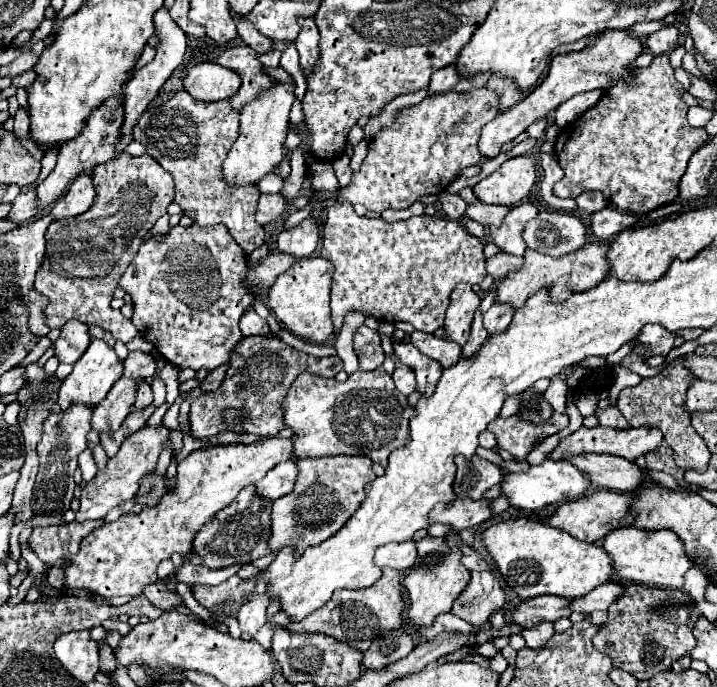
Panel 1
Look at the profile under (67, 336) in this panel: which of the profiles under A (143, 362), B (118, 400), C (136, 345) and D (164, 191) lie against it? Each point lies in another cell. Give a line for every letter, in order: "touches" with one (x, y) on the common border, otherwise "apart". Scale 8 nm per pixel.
A: apart
B: apart
C: apart
D: touches (75, 319)

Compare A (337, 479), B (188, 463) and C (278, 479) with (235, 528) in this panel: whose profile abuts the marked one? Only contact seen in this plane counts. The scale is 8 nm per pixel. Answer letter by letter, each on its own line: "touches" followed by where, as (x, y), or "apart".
A: touches (271, 526)
B: touches (217, 512)
C: touches (261, 494)

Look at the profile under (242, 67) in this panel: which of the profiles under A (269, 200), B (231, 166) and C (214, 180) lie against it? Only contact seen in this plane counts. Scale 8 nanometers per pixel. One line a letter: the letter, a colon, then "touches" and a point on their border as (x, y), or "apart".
A: apart
B: touches (257, 94)
C: touches (231, 106)

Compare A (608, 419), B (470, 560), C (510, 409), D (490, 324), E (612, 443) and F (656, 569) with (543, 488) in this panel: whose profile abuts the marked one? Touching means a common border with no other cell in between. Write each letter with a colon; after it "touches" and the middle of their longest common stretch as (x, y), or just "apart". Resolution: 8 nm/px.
A: apart
B: apart
C: apart
D: apart
E: touches (557, 459)
F: apart

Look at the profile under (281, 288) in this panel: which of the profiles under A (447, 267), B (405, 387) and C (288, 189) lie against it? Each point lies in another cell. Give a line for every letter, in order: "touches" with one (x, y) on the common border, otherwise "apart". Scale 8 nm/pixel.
A: touches (330, 289)
B: apart
C: apart

